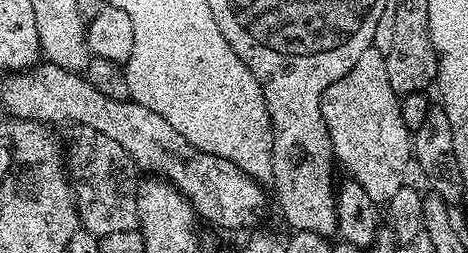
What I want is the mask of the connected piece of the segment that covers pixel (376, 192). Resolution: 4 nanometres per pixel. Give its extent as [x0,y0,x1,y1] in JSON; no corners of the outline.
[322,45,412,204]

